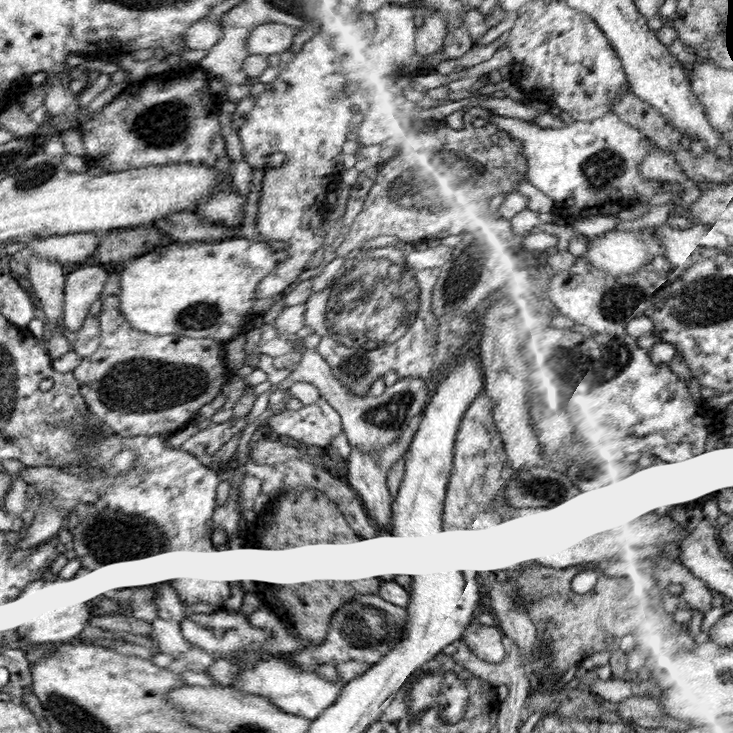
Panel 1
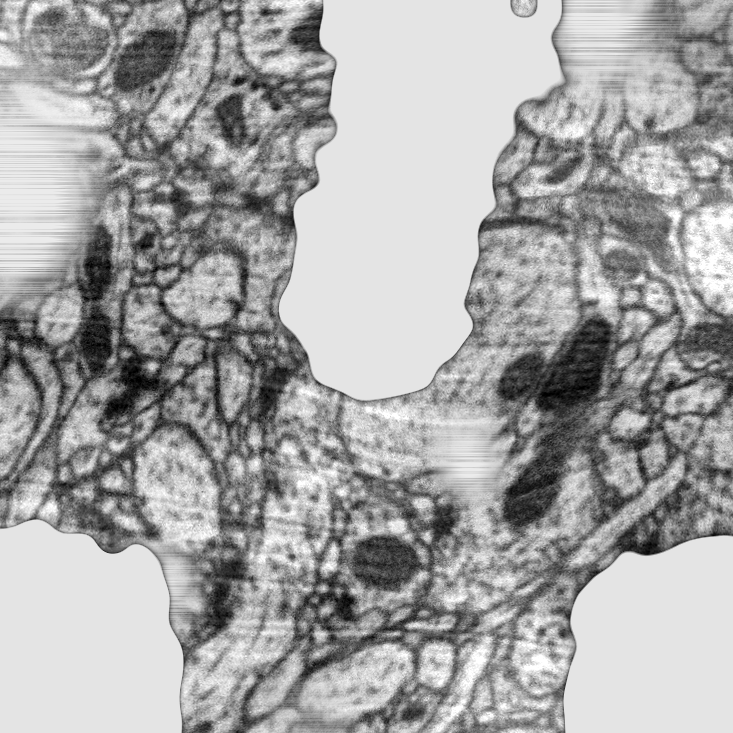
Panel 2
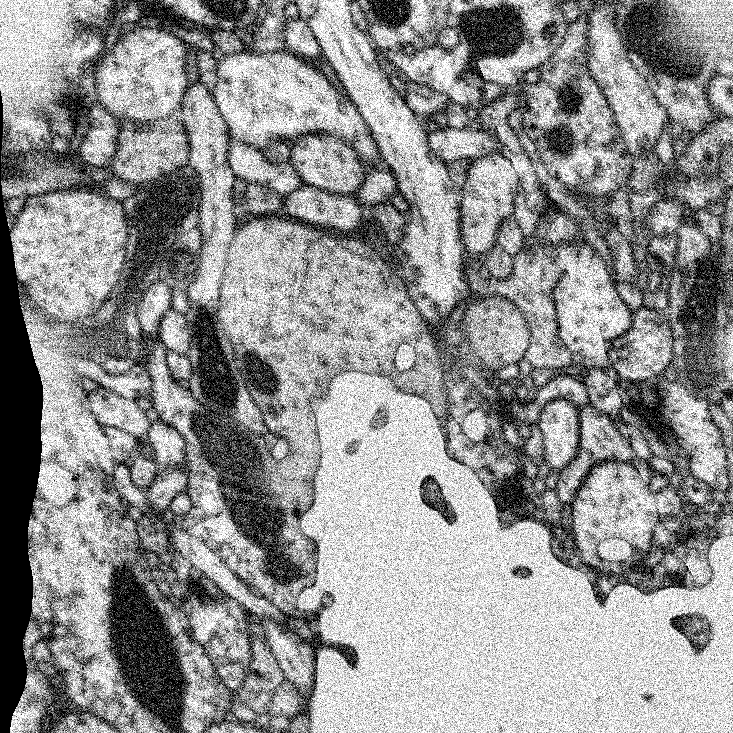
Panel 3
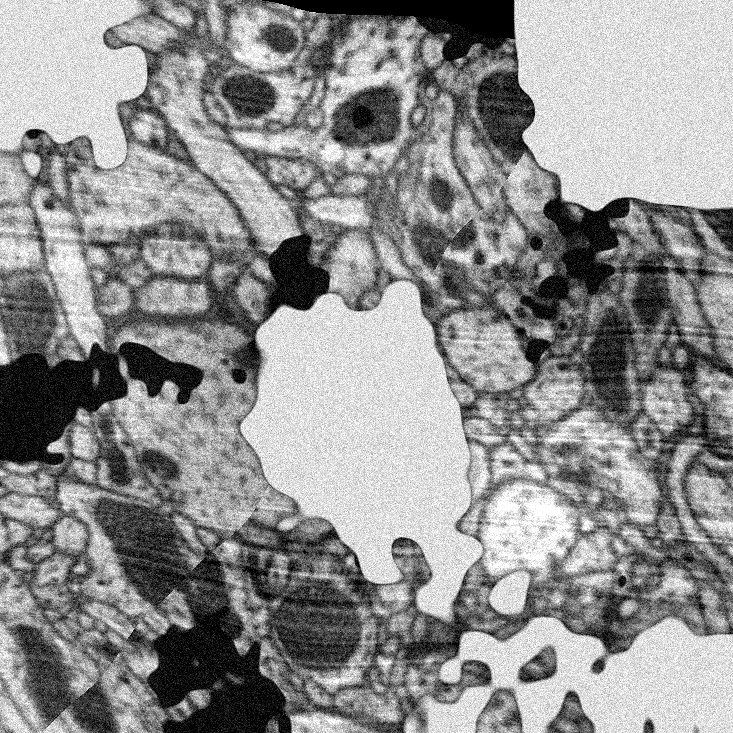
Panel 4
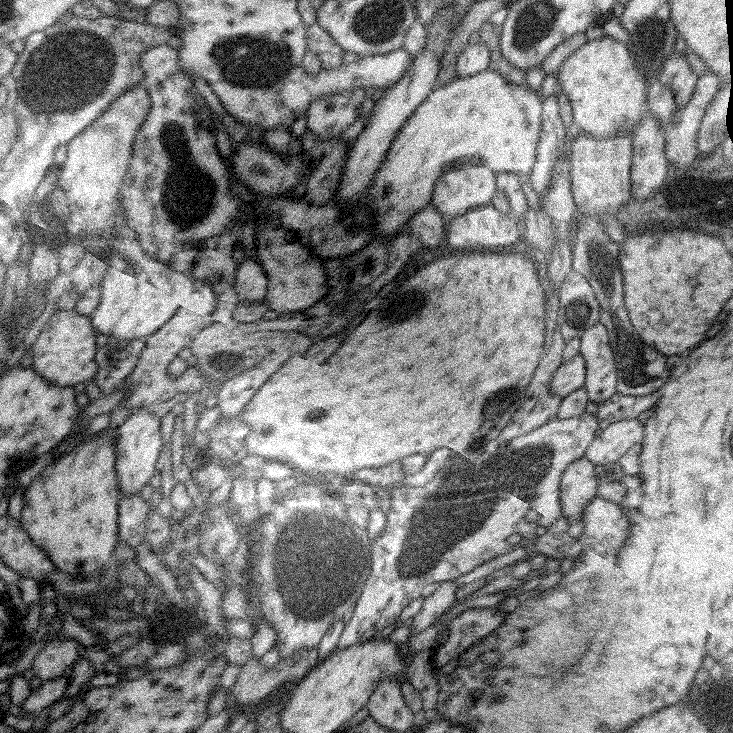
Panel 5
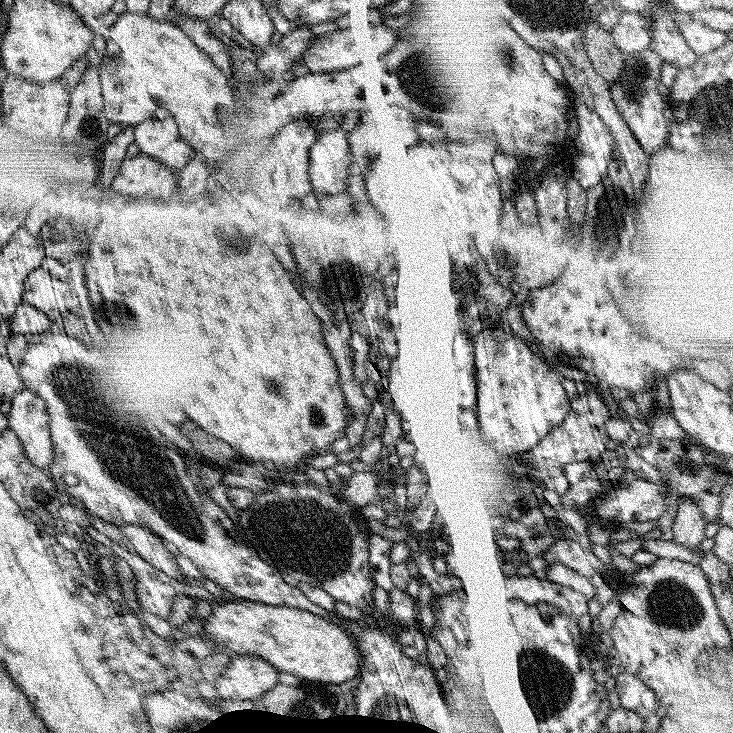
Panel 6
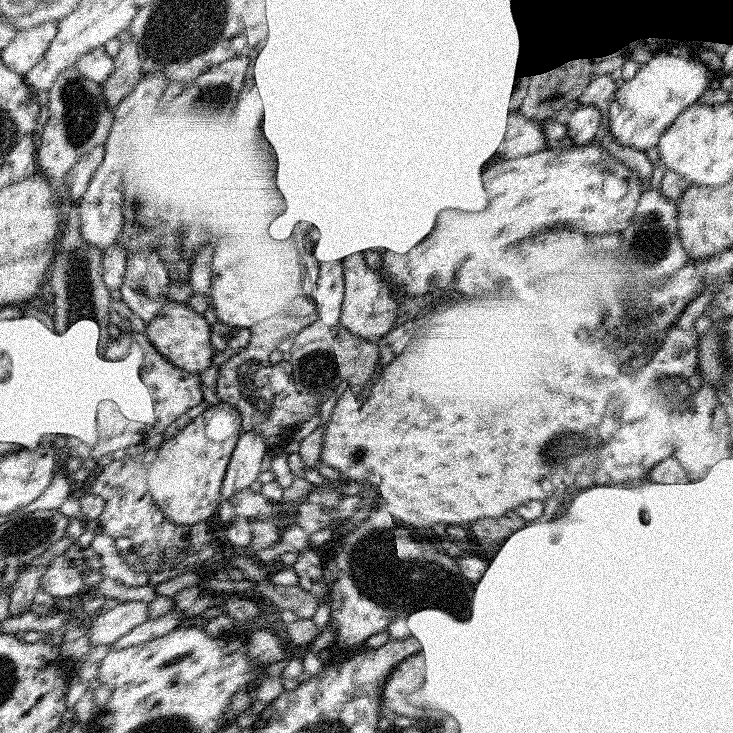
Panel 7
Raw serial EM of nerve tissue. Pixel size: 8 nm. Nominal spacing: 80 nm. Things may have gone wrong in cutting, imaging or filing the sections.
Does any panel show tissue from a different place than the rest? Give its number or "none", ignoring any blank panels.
1

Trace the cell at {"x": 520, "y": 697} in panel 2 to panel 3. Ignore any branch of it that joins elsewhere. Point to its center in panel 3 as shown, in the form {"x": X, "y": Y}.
{"x": 264, "y": 678}

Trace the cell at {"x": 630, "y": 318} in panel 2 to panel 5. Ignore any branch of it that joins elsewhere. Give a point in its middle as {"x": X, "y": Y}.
{"x": 570, "y": 375}

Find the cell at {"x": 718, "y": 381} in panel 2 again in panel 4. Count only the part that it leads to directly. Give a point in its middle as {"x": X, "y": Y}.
{"x": 30, "y": 508}

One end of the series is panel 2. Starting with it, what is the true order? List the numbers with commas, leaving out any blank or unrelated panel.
2, 3, 4, 5, 6, 7

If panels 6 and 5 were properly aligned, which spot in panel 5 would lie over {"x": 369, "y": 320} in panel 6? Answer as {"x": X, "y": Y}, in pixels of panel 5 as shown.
{"x": 193, "y": 389}

